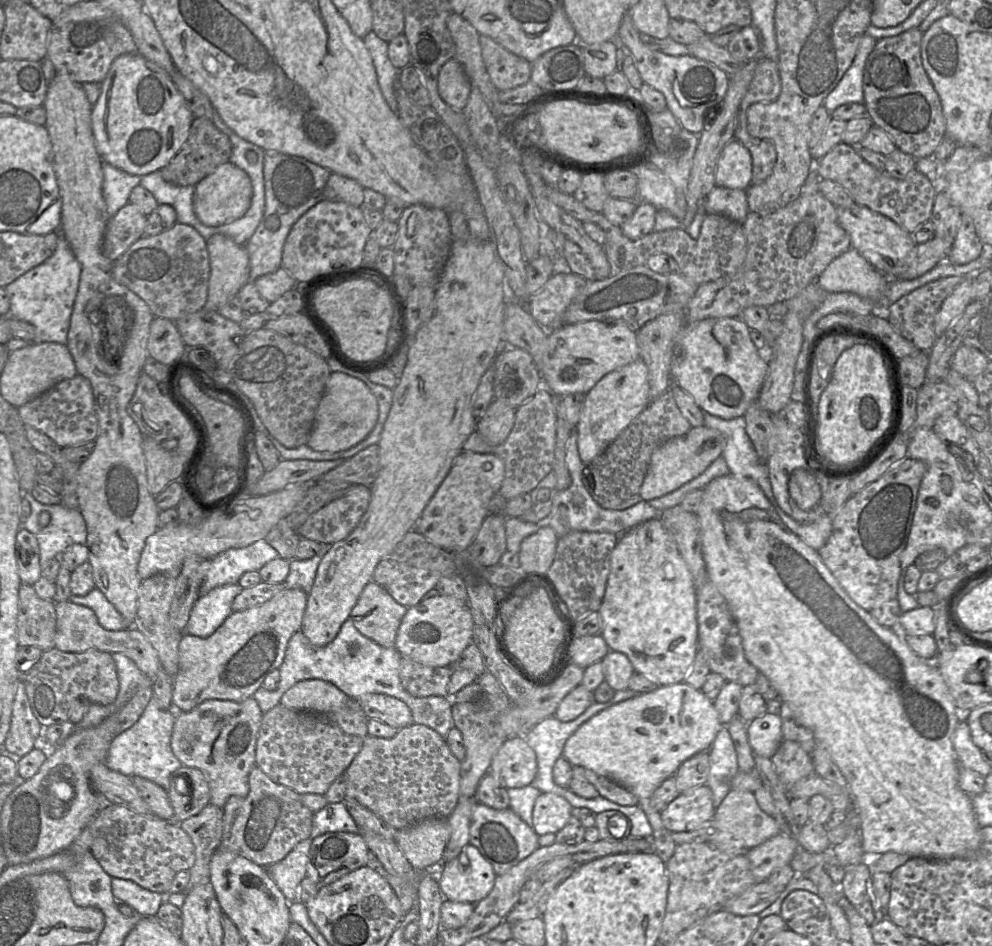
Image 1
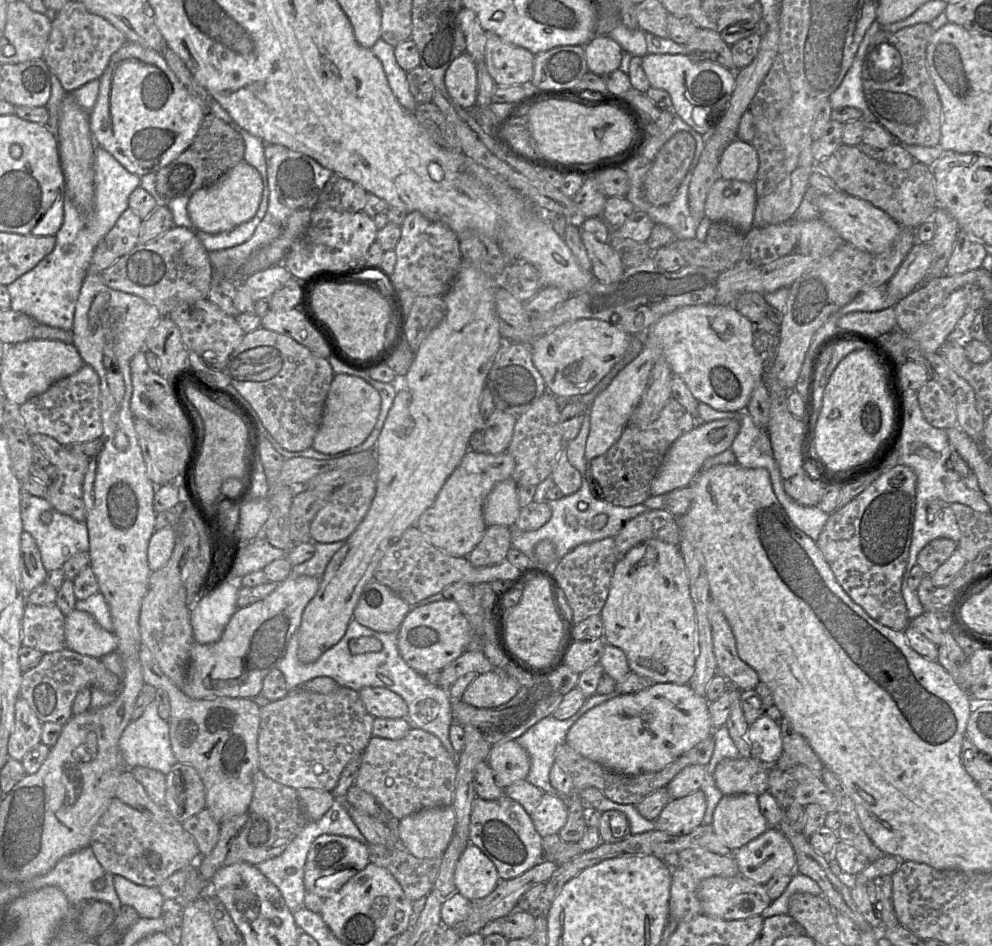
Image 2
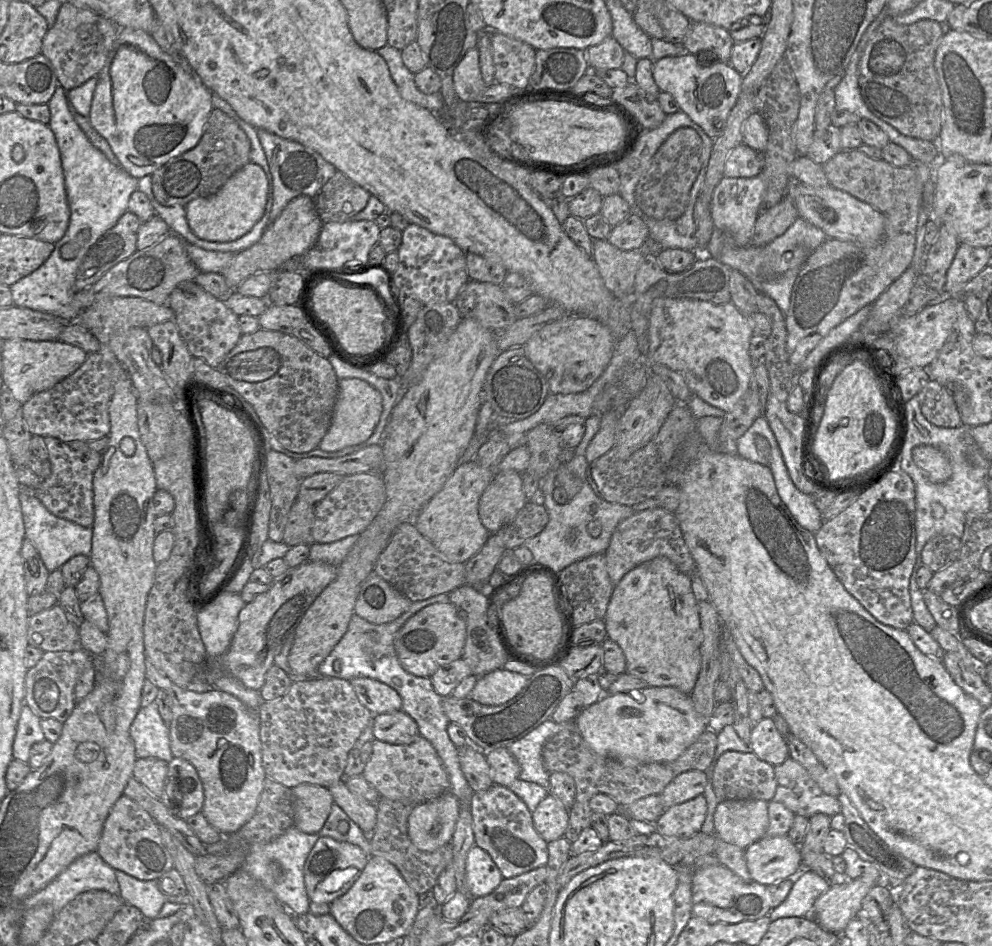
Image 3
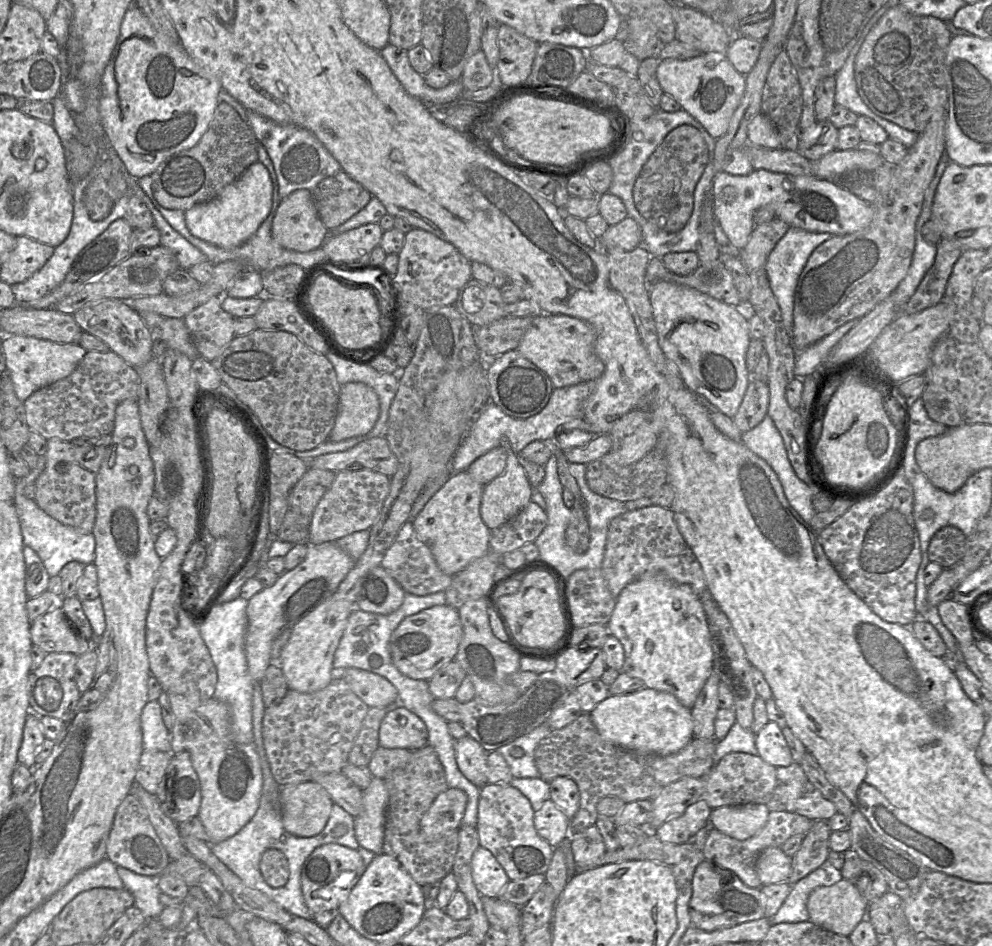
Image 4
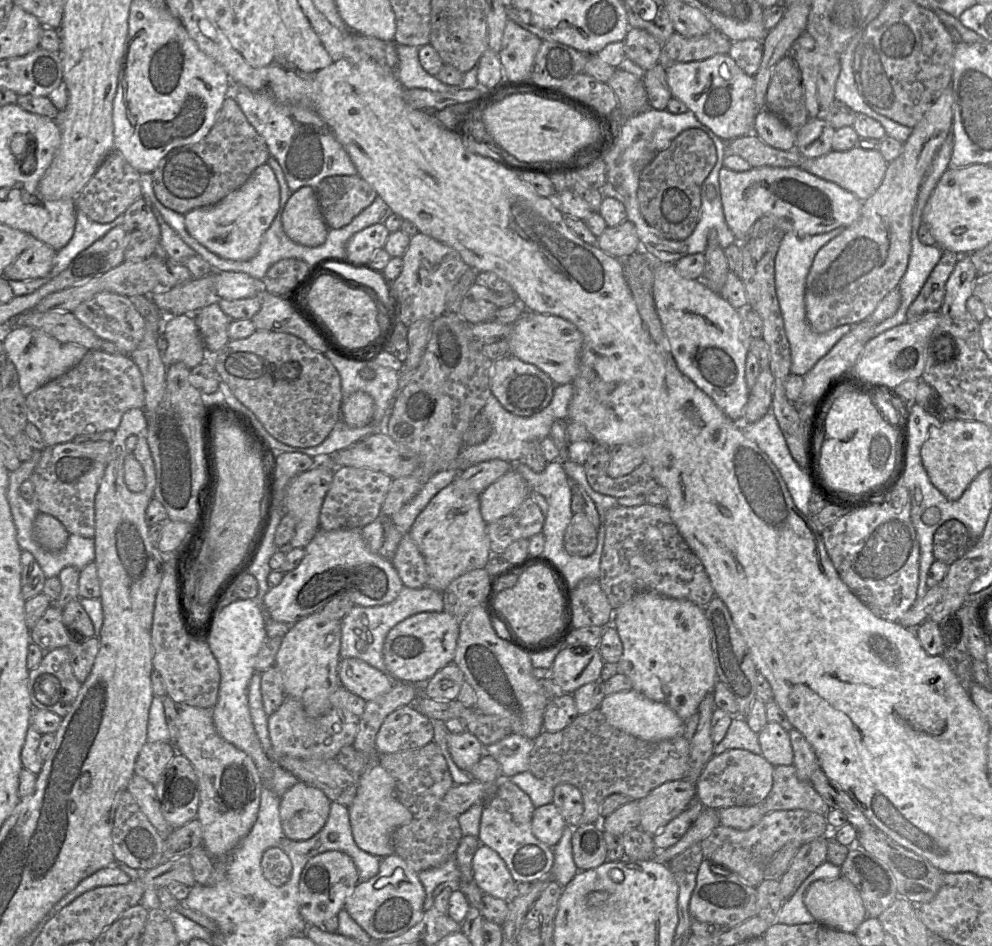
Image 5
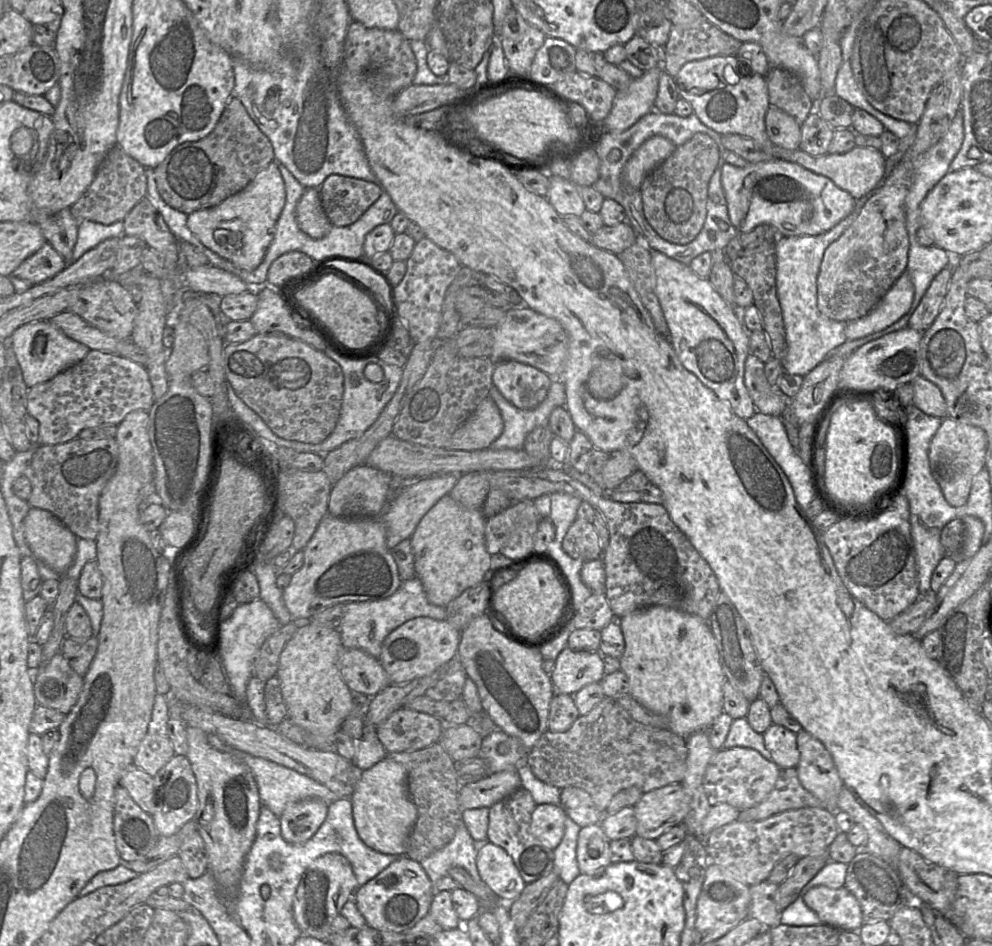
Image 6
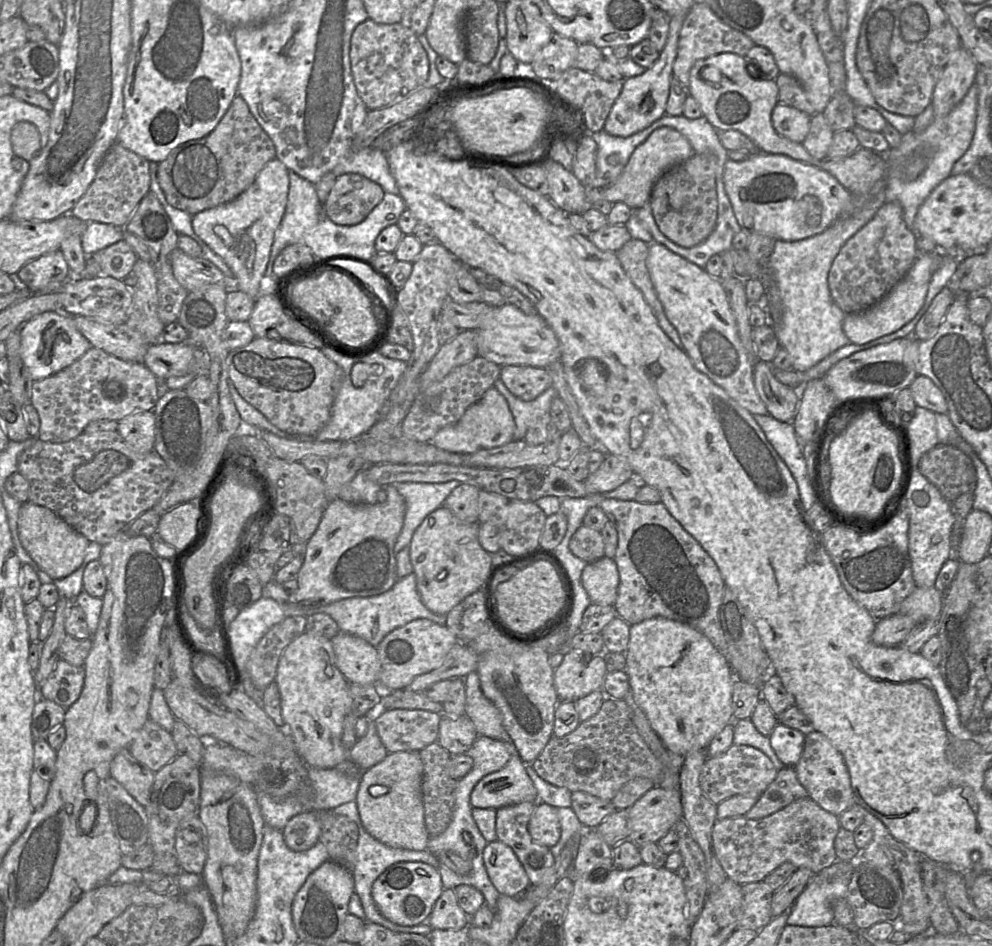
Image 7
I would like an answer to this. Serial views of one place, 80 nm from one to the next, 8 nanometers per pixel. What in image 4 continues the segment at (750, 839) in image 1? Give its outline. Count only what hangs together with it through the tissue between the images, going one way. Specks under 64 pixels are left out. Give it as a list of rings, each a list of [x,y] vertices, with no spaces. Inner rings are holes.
[[[766,804],[722,806],[711,811],[709,820],[713,828],[743,841],[751,838],[764,827],[768,815]]]

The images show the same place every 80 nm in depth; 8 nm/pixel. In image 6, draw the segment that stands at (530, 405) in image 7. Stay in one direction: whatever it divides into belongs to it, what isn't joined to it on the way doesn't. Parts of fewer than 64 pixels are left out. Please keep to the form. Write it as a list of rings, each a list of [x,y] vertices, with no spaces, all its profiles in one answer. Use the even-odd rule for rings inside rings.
[[[554,378],[546,398],[533,409],[519,409],[507,401],[492,385],[489,391],[499,408],[503,420],[503,432],[489,448],[522,449],[526,436],[536,427],[547,425],[551,412],[566,402],[565,385],[561,378]]]

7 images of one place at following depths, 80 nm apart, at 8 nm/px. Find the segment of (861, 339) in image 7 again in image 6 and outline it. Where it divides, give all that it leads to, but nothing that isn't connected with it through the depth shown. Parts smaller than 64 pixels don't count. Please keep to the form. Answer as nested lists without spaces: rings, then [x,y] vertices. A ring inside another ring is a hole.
[[[905,271],[872,311],[847,323],[848,340],[863,338],[897,322],[910,310],[914,293],[913,282]]]

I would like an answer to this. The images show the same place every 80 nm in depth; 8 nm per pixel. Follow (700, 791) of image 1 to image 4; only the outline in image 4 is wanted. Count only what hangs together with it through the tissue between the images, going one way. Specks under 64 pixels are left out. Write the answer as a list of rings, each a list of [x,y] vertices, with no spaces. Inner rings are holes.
[[[699,799],[680,815],[674,815],[656,829],[656,835],[665,843],[683,844],[693,837],[710,819],[712,809]]]

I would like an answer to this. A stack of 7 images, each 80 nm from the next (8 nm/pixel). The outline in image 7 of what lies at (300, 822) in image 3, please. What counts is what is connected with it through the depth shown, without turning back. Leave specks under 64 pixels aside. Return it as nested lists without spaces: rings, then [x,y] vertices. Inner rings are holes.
[[[305,811],[293,816],[282,831],[286,845],[293,851],[312,848],[321,834],[321,822],[316,811]]]

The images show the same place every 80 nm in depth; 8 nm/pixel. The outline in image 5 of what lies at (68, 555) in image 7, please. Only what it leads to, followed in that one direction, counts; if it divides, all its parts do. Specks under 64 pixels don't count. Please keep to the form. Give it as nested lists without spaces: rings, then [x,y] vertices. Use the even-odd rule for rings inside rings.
[[[39,512],[34,520],[33,535],[44,549],[58,551],[65,547],[70,534],[57,518]]]

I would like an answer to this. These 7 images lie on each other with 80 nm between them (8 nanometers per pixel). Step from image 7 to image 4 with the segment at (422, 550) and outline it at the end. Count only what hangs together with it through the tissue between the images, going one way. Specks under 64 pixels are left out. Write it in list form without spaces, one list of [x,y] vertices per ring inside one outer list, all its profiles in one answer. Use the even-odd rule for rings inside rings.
[[[467,471],[454,472],[419,514],[411,519],[418,539],[430,549],[438,567],[447,575],[458,574],[471,561],[484,556],[490,550],[490,529],[480,516],[484,486]]]

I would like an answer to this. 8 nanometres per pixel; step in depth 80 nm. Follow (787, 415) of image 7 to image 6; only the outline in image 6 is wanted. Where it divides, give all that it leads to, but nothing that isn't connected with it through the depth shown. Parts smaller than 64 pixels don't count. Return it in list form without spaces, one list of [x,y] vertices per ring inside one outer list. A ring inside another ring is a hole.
[[[750,353],[745,361],[744,383],[756,411],[781,417],[788,409],[788,399],[777,386],[768,383],[764,374],[764,363]]]

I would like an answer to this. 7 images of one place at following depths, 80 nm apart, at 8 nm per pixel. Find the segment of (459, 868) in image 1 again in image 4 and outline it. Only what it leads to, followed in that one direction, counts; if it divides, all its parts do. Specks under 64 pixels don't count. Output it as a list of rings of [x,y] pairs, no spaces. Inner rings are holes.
[[[479,846],[471,861],[473,882],[482,897],[497,898],[510,881],[494,855]]]

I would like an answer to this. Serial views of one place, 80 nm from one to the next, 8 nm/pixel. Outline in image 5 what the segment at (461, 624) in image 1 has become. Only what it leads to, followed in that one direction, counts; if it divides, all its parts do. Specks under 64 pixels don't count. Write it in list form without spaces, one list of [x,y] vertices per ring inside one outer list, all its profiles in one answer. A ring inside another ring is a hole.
[[[445,611],[420,612],[397,623],[388,632],[383,645],[384,662],[389,674],[398,681],[424,685],[439,670],[453,662],[459,636],[459,625],[459,620]]]

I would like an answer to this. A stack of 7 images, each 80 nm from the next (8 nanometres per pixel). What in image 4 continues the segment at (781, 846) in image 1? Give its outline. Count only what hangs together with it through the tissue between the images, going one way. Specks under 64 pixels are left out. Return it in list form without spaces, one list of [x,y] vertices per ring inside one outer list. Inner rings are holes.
[[[768,847],[764,849],[756,860],[756,872],[762,885],[787,882],[792,871],[792,857],[787,856],[781,847]]]

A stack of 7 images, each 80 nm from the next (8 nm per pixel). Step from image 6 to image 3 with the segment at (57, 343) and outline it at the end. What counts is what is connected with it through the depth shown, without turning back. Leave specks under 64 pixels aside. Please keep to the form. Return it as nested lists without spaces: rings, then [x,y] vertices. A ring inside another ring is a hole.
[[[5,340],[1,378],[14,398],[24,404],[34,394],[52,388],[73,374],[85,362],[87,355],[83,349],[60,340]]]

